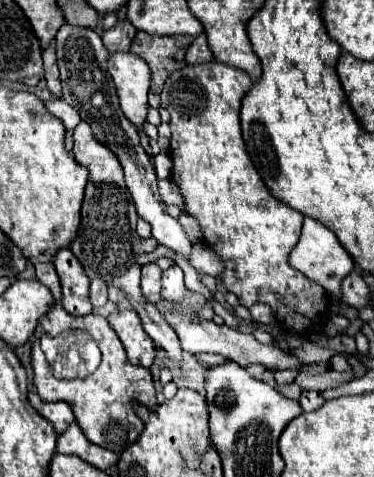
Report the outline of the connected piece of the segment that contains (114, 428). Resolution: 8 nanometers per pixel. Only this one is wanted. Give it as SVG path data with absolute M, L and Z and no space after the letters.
M55 303L41 319L39 325L35 329L35 339L39 339L43 333L49 335L57 335L63 329L83 329L87 333L91 333L99 347L101 347L101 365L87 375L85 379L73 379L73 381L65 381L65 379L55 379L49 373L47 361L39 349L39 341L33 341L31 347L31 365L33 365L33 383L37 387L37 393L43 401L65 401L69 403L81 431L85 433L85 437L95 443L101 445L109 451L121 453L123 449L127 449L127 445L131 445L143 431L143 421L139 419L139 415L133 411L133 401L139 401L143 405L147 405L149 409L157 407L155 401L155 387L153 387L153 379L149 369L131 365L127 361L125 349L117 337L117 333L113 331L113 327L107 323L105 317L97 315L97 313L89 313L89 315L71 315L67 313L61 303Z

